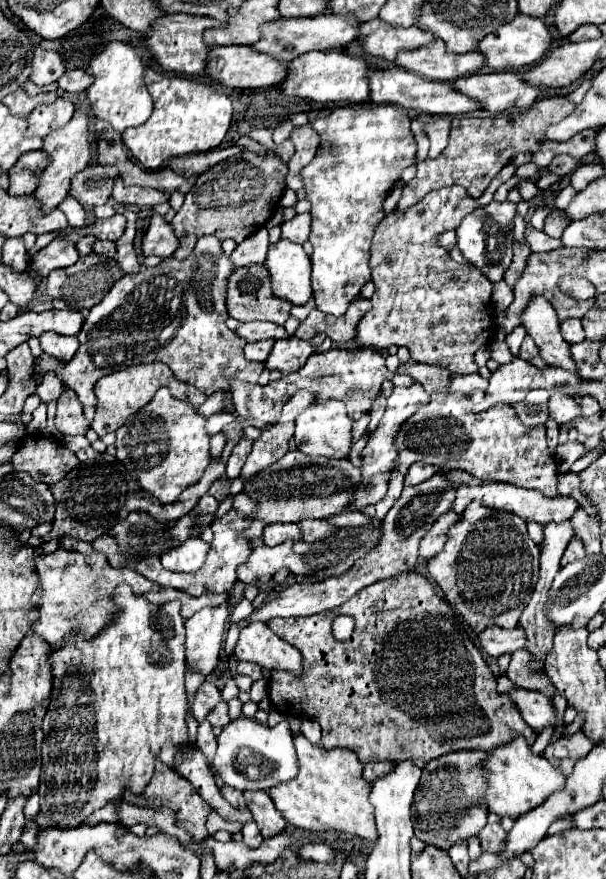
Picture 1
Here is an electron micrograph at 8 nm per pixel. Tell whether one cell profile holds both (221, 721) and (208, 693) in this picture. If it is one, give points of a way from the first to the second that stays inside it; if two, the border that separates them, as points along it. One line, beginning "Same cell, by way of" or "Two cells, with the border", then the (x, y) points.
Two cells, with the border (205, 720), (205, 717), (222, 700)

